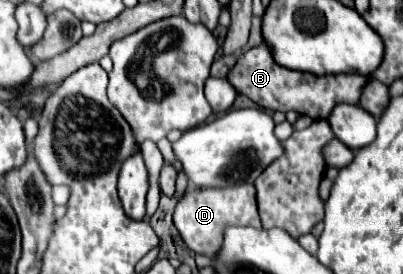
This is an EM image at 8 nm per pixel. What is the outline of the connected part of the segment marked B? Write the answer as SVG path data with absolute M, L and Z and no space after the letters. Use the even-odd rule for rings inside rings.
M266 44L250 48L246 54L240 54L226 80L236 88L236 92L248 96L260 108L288 112L294 110L298 114L310 116L314 120L328 118L336 104L358 104L362 86L368 82L368 76L356 74L336 74L336 76L316 76L312 72L298 72L284 68L274 62Z

